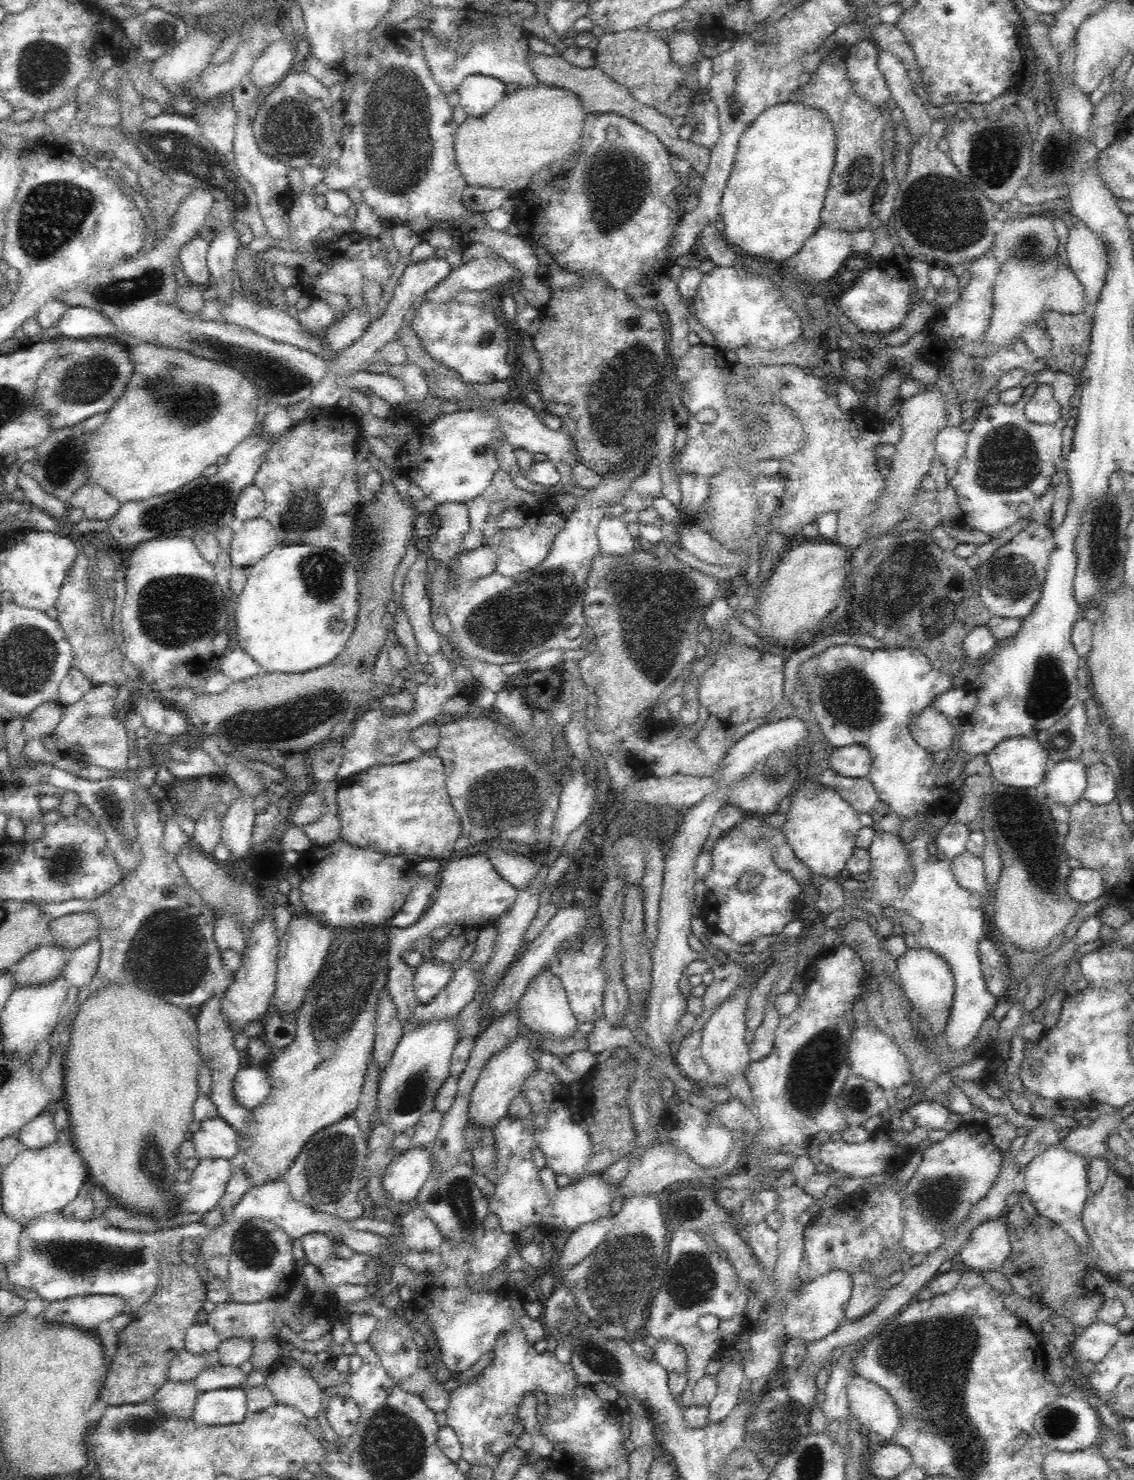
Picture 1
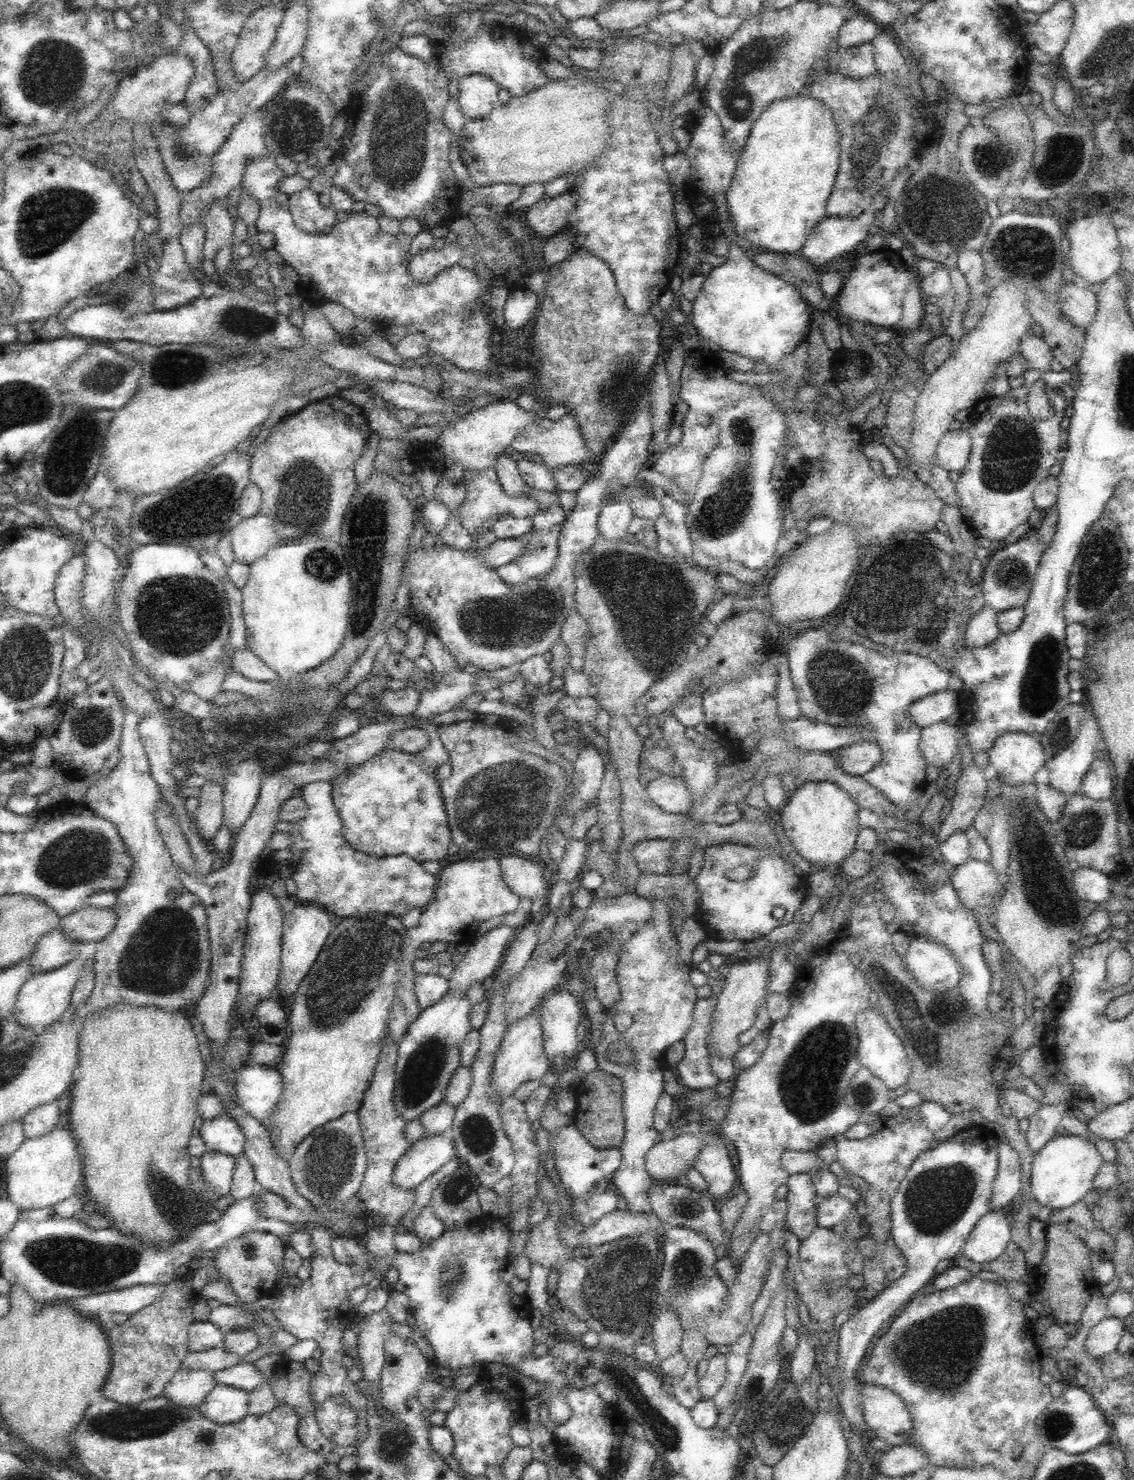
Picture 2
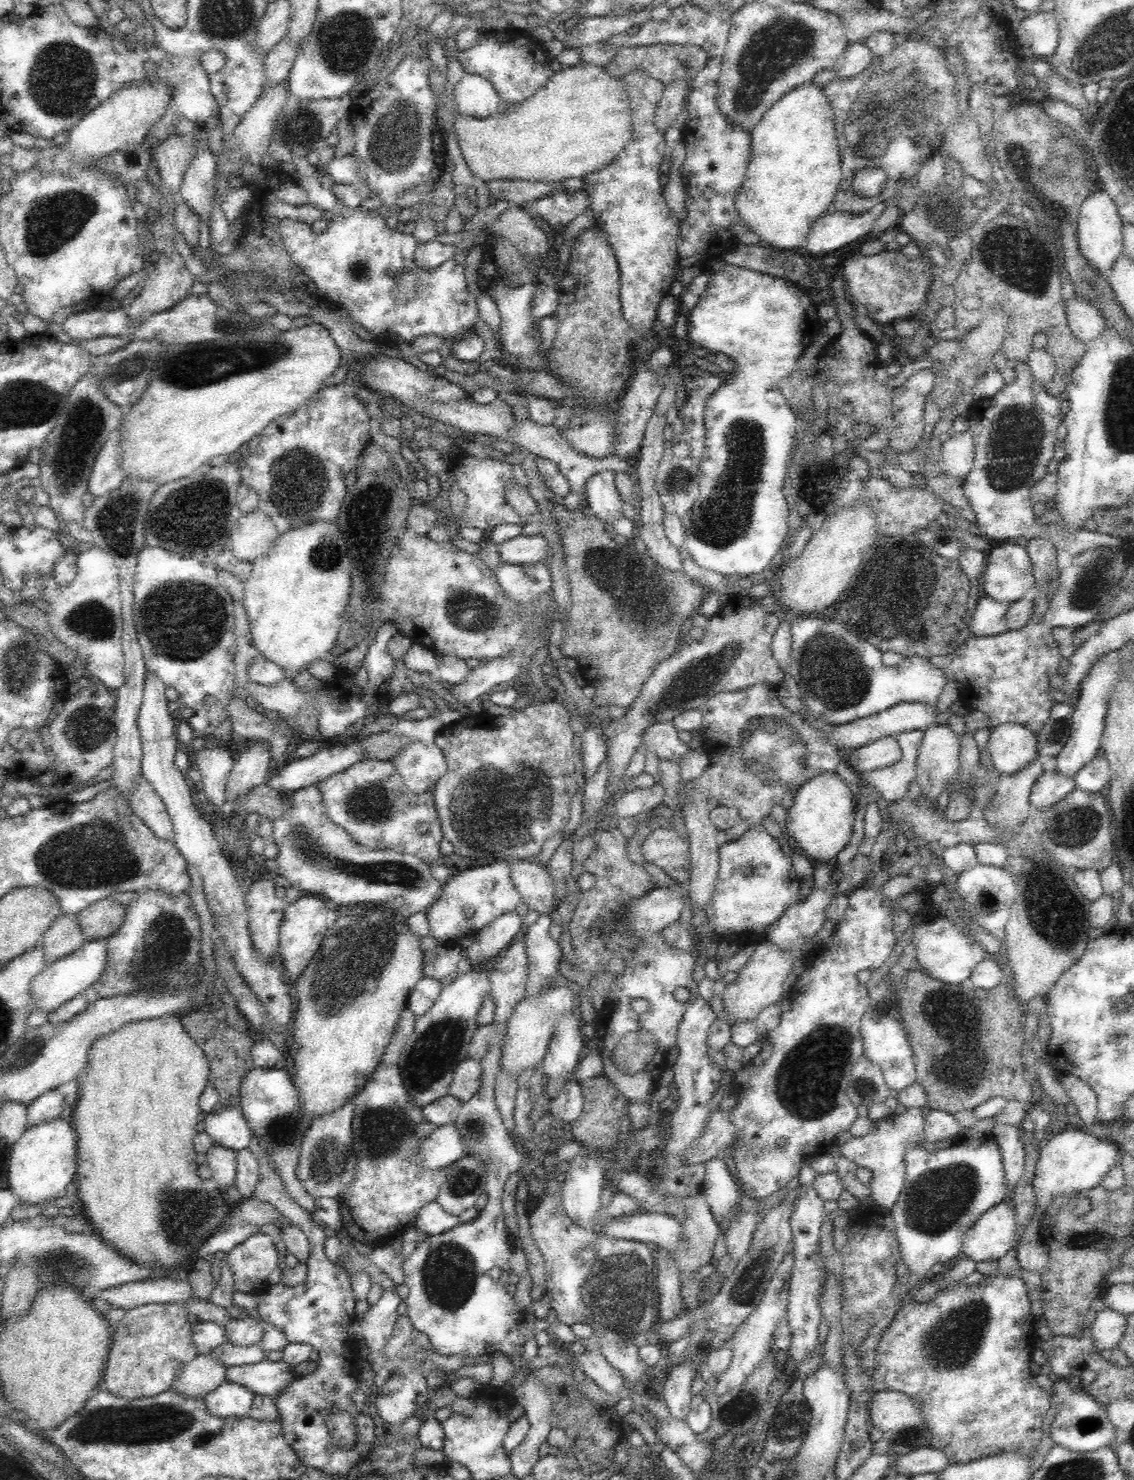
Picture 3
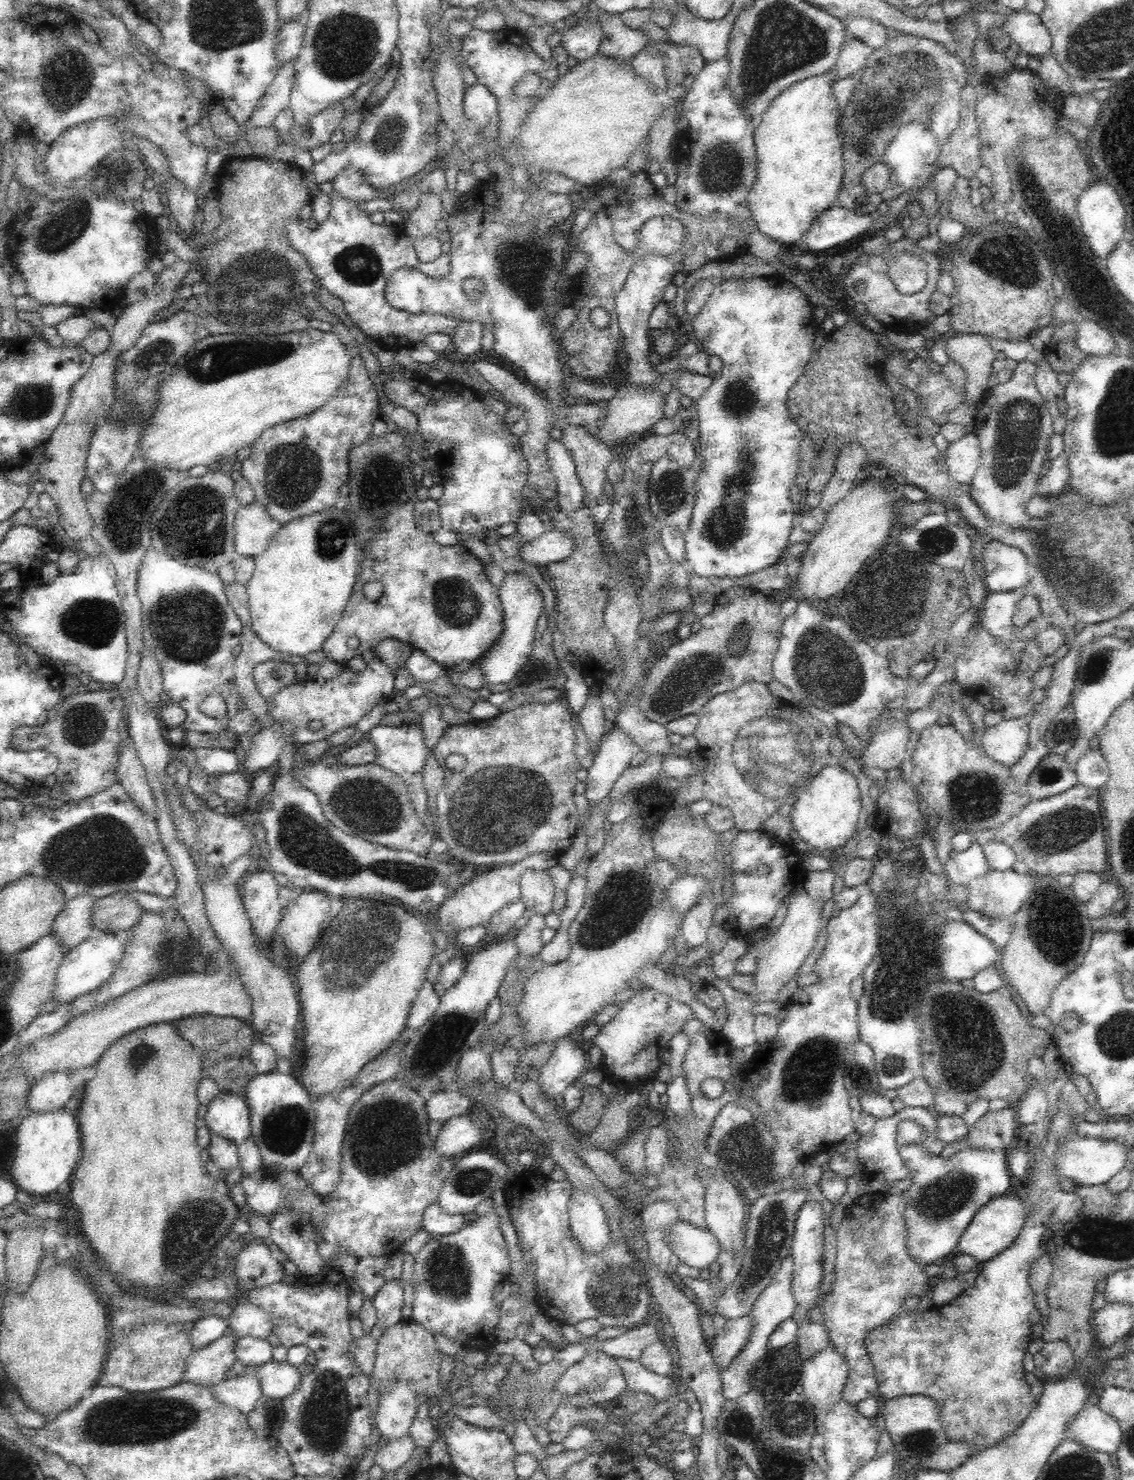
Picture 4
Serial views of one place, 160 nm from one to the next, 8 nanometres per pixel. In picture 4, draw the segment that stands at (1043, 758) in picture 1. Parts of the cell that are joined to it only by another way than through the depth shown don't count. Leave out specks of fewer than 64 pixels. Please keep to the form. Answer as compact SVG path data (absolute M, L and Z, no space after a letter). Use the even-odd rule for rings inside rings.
M1029 718L1002 720L990 726L982 735L980 746L986 756L1011 767L1026 752L1030 742Z

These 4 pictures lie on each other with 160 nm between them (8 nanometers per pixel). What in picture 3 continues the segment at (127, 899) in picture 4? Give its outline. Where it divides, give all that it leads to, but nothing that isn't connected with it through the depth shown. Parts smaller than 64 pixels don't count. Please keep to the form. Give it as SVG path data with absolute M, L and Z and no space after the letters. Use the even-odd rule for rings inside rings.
M102 899L89 904L76 915L76 921L86 940L106 940L124 922L126 907L112 899Z

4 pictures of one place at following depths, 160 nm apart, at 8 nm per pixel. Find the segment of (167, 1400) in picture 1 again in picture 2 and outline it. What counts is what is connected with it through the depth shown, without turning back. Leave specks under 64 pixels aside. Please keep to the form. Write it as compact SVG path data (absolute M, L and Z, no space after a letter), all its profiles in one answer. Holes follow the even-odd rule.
M180 1369L166 1384L162 1395L178 1406L198 1407L216 1385L213 1372Z

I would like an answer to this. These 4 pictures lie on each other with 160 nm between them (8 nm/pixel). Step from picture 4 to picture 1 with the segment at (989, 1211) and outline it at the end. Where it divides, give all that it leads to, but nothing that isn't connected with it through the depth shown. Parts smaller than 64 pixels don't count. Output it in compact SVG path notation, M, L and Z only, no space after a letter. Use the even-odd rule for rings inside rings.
M1005 1219L984 1222L977 1226L960 1247L962 1261L975 1270L997 1269L1011 1254L1008 1224Z

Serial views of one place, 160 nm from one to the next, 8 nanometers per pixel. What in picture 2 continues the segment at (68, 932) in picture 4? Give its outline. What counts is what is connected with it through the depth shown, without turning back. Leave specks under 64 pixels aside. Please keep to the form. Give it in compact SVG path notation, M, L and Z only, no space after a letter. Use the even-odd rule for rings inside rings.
M59 928L44 935L27 960L30 962L30 975L33 975L60 968L78 958L78 943L66 938Z

